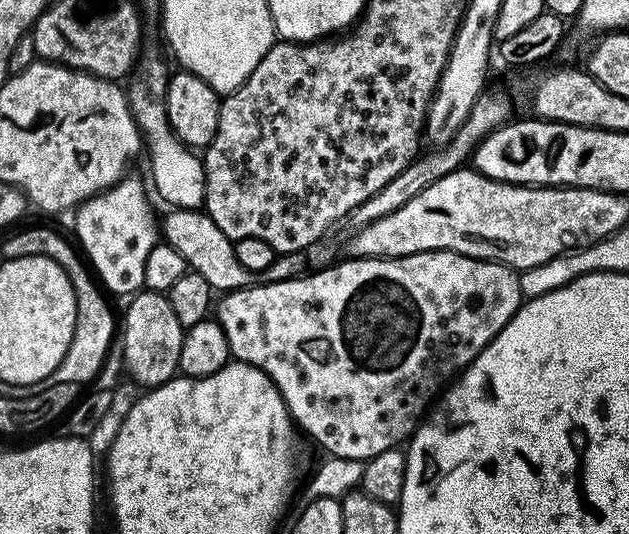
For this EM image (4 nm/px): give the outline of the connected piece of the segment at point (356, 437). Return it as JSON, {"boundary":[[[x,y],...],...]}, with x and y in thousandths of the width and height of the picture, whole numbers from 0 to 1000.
{"boundary":[[[666,470],[631,485],[553,481],[548,487],[548,493],[515,500],[498,515],[483,511],[475,519],[450,522],[440,530],[413,526],[413,532],[409,528],[405,534],[351,551],[340,575],[340,596],[353,609],[353,624],[359,624],[367,670],[404,684],[431,706],[455,766],[464,777],[466,792],[482,813],[485,807],[512,843],[521,845],[515,848],[526,856],[583,863],[601,856],[601,848],[634,839],[653,816],[676,783],[684,757],[701,738],[707,719],[727,699],[736,697],[744,682],[752,680],[760,661],[766,661],[766,654],[773,654],[773,646],[779,646],[779,639],[792,631],[792,624],[811,601],[811,594],[817,594],[817,586],[828,571],[830,554],[827,524],[816,502],[806,500],[801,493],[782,493],[776,485],[749,485],[746,478],[731,478],[725,470]]]}

